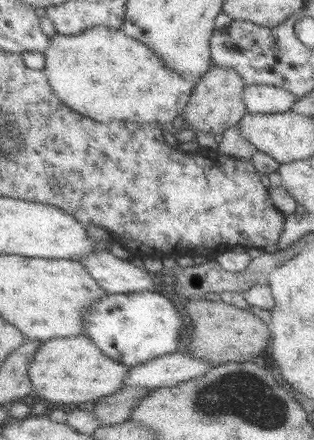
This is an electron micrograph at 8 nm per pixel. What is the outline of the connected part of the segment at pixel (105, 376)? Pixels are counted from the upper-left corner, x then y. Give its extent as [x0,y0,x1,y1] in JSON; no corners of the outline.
[28,333,130,407]

